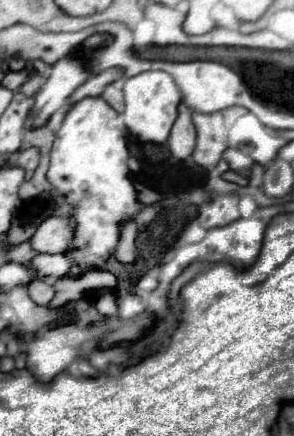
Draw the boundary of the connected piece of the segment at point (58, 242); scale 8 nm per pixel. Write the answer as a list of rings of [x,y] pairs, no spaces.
[[[49,217],[45,219],[37,233],[33,235],[31,243],[33,249],[39,253],[63,253],[71,247],[73,237],[75,237],[75,217]]]

